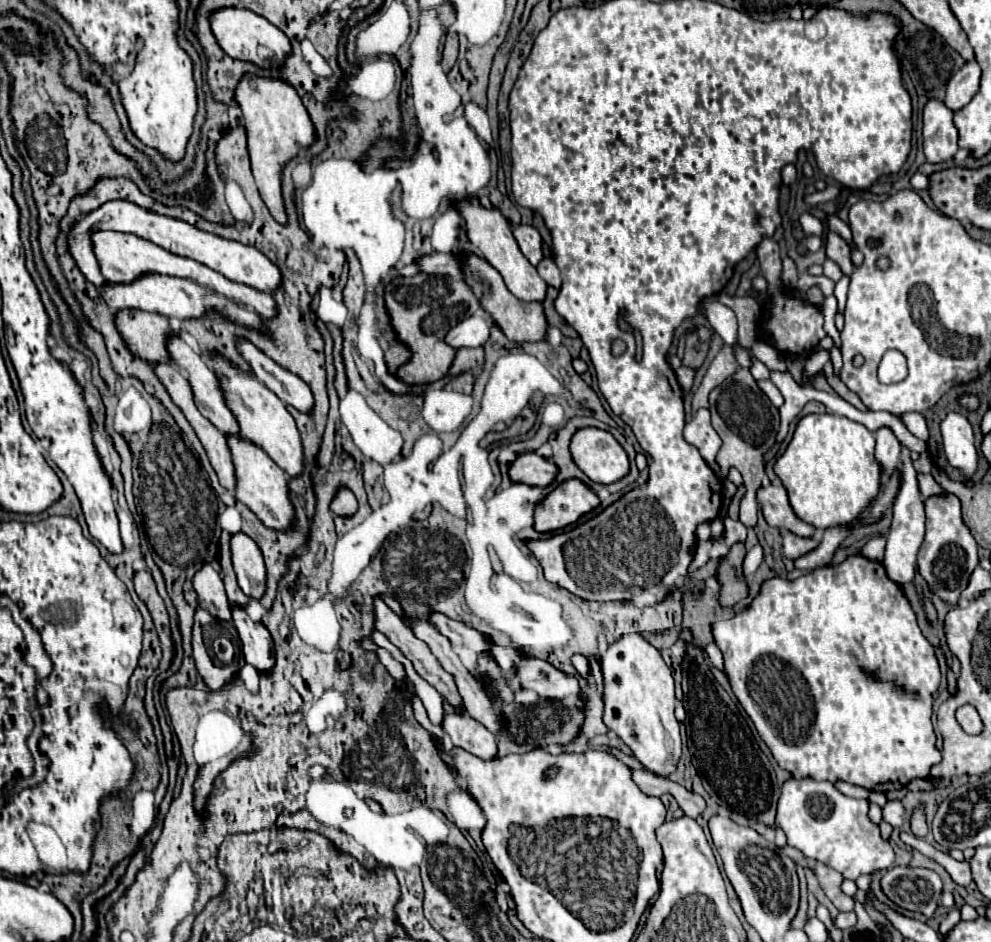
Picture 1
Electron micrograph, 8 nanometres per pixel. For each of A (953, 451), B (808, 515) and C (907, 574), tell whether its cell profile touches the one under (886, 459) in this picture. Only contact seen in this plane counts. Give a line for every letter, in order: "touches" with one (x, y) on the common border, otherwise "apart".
A: apart
B: touches (877, 459)
C: touches (899, 456)

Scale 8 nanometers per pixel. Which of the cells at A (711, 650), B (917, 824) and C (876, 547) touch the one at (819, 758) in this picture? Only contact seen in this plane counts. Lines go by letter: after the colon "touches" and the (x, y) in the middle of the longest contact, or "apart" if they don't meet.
A: touches (721, 654)
B: apart
C: touches (870, 558)

